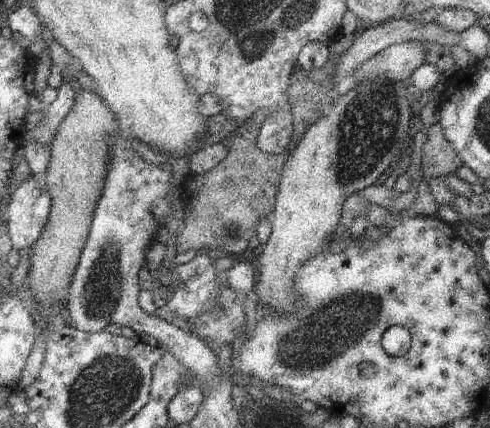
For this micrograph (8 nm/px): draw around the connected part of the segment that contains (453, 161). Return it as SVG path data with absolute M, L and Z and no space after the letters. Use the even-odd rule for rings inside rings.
M437 124L428 129L427 141L422 147L420 164L423 169L431 173L432 177L448 176L464 165L459 154L444 136L442 127Z

